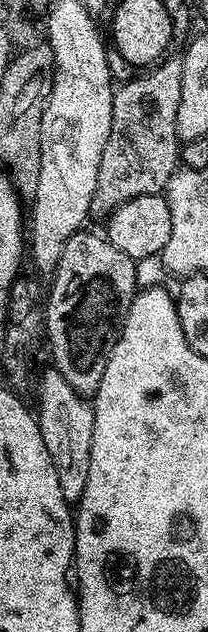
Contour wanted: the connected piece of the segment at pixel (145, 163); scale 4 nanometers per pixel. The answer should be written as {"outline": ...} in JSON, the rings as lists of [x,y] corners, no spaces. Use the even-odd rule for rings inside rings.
{"outline":[[[163,59],[157,66],[115,87],[112,130],[108,134],[104,154],[100,154],[100,174],[96,174],[91,217],[106,218],[132,198],[159,195],[179,167],[180,141],[175,128],[176,106],[180,104],[182,61],[170,59]]]}

